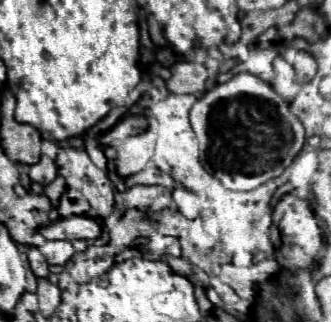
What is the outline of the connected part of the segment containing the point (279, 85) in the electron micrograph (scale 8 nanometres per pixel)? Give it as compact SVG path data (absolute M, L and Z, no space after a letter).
M276 56L274 62L272 62L272 68L274 68L274 80L272 80L272 88L276 92L280 92L280 96L284 98L294 98L300 84L296 82L296 74L294 74L294 68L282 58L282 56Z

